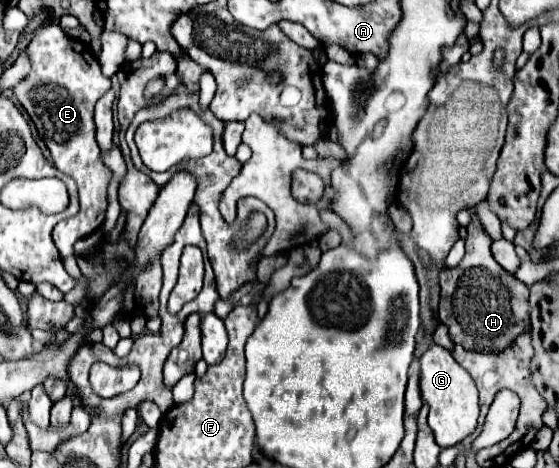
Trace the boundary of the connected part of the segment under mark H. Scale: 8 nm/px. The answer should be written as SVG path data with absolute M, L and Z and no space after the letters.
M471 208L469 214L473 222L467 226L463 260L455 268L443 268L439 272L439 320L449 328L451 340L463 348L501 352L529 328L529 288L495 262L489 234Z

